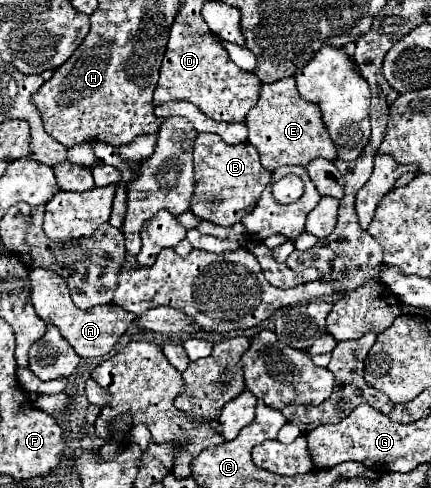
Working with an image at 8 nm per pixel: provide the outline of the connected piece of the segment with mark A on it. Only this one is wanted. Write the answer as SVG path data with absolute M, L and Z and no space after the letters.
M32 269L30 271L30 281L32 281L32 305L36 309L36 313L46 321L58 327L58 331L62 333L62 337L72 345L72 349L80 355L80 357L104 357L108 355L114 345L118 343L118 339L126 333L126 329L130 327L130 323L136 319L134 313L118 309L118 305L110 303L110 305L96 305L88 311L78 309L68 293L68 285L64 279L58 276L50 269Z

